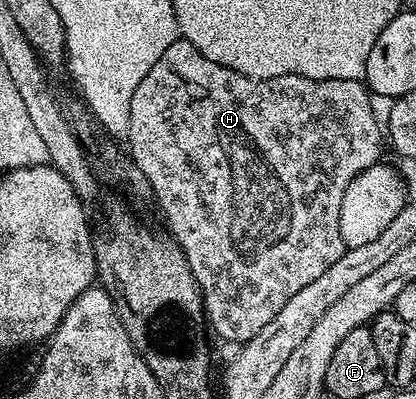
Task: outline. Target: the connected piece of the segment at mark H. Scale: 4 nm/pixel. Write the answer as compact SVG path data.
M179 40L162 53L158 62L143 77L134 91L130 105L129 130L126 135L126 146L136 167L146 176L152 189L151 197L156 198L164 218L168 221L167 229L182 248L186 260L190 264L196 283L200 286L200 295L204 297L206 322L211 333L225 342L248 342L278 312L290 296L302 292L306 284L311 284L335 264L344 255L345 244L340 231L340 213L342 212L342 196L346 196L346 188L354 176L366 172L366 168L377 165L380 158L380 134L382 138L382 122L376 119L374 101L367 85L361 80L310 80L306 76L291 74L277 78L251 78L242 76L242 72L234 72L222 64L214 64L214 60L206 60L194 44Z

